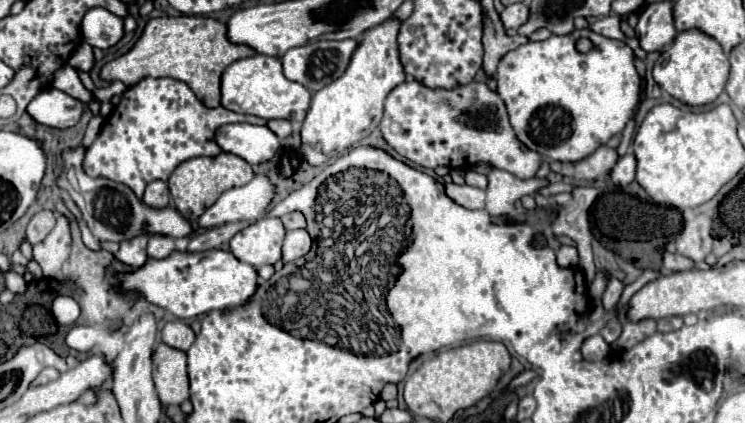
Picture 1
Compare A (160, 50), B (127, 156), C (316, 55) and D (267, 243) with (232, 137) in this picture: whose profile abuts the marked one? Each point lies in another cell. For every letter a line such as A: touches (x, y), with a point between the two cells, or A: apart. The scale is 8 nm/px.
A: apart
B: touches (230, 123)
C: apart
D: apart

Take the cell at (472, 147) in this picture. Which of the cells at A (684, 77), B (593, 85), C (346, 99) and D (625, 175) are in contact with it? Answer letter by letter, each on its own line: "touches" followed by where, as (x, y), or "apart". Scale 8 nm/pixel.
A: apart
B: touches (514, 129)
C: touches (386, 97)
D: apart

